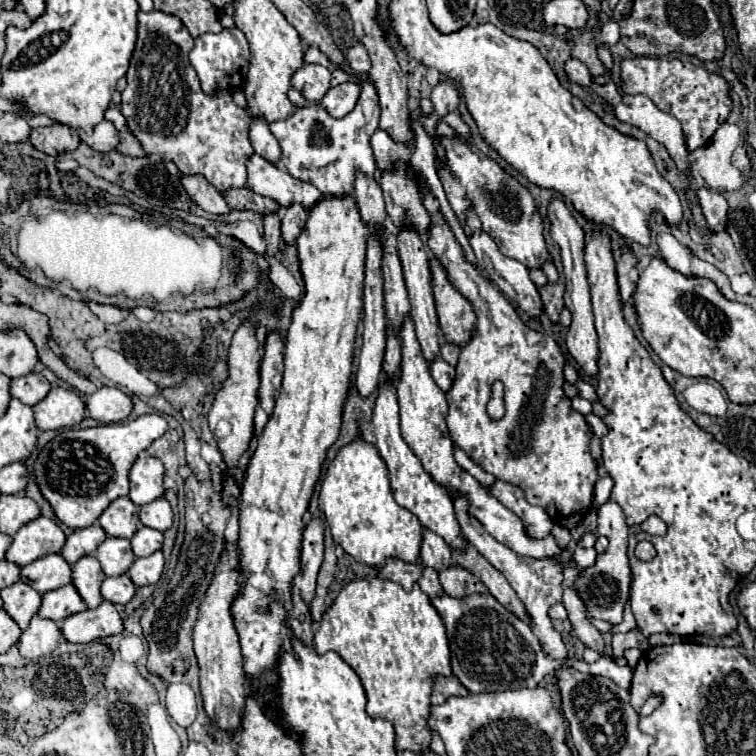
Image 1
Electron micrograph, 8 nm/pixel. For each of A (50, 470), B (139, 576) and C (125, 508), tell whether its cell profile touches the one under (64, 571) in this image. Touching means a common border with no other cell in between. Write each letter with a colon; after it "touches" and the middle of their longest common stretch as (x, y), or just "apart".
A: apart
B: apart
C: apart

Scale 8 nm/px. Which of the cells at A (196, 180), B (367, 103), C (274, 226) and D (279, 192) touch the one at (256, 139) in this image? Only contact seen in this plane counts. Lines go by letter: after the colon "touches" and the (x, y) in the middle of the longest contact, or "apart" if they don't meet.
A: apart
B: touches (276, 141)
C: apart
D: touches (266, 159)

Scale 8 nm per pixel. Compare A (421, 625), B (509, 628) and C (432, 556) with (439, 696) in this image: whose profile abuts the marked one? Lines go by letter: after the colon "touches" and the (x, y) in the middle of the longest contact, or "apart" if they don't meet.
A: touches (433, 685)
B: touches (461, 683)
C: apart

